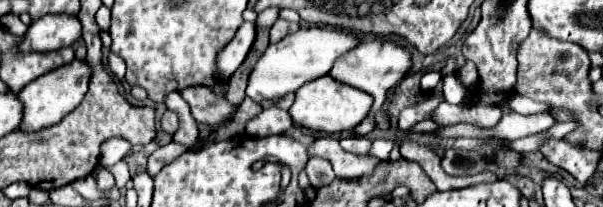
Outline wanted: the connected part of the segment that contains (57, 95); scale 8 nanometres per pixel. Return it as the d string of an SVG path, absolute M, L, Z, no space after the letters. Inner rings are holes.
M75 59L69 65L63 65L55 71L49 71L45 75L41 75L39 79L31 81L29 85L25 85L17 95L19 101L23 103L23 119L17 131L23 133L31 133L31 131L41 131L43 127L55 125L59 123L59 119L63 119L67 113L71 113L85 97L87 93L87 83L91 77L91 69L85 61Z

